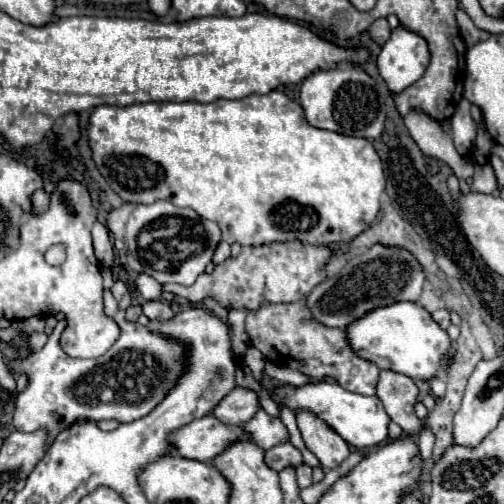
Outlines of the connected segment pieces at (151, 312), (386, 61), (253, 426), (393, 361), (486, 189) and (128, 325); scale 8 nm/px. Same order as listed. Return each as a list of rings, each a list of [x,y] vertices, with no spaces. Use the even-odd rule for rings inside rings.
[[[147,301],[145,305],[143,305],[143,313],[151,319],[151,321],[169,321],[169,319],[173,319],[173,309],[171,309],[171,305],[167,303],[167,301]]]
[[[399,25],[391,31],[389,41],[381,47],[377,67],[389,91],[401,93],[423,77],[429,59],[431,53],[427,41],[421,35]]]
[[[263,409],[249,423],[245,423],[243,429],[251,433],[253,441],[263,449],[271,449],[275,445],[289,441],[289,431],[283,425],[283,421],[279,417],[267,415]]]
[[[393,303],[391,307],[371,311],[371,315],[365,315],[347,327],[347,339],[353,351],[363,359],[377,363],[381,369],[421,381],[431,381],[443,363],[451,363],[445,359],[451,357],[451,353],[455,355],[455,347],[447,331],[441,329],[433,321],[431,313],[417,303]]]
[[[489,163],[485,165],[475,165],[475,173],[473,173],[473,183],[471,183],[471,191],[473,193],[493,193],[497,191],[497,179],[495,179],[495,173],[491,169]]]
[[[109,289],[103,293],[103,299],[105,313],[113,317],[121,327],[119,339],[105,355],[97,359],[69,357],[59,347],[61,329],[65,329],[65,321],[59,321],[41,351],[35,351],[31,353],[31,357],[17,359],[13,363],[15,371],[29,377],[25,391],[21,391],[15,399],[15,427],[23,433],[35,433],[43,429],[47,433],[45,449],[51,447],[55,435],[59,435],[63,427],[69,427],[79,419],[117,419],[119,423],[129,423],[149,415],[167,397],[167,393],[175,389],[175,385],[187,371],[189,347],[181,339],[153,333],[141,323],[127,321],[125,311],[119,309]]]

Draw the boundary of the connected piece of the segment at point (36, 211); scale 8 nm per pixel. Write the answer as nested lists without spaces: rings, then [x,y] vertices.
[[[35,191],[31,195],[31,205],[33,205],[33,215],[41,215],[49,207],[49,193],[45,191]]]

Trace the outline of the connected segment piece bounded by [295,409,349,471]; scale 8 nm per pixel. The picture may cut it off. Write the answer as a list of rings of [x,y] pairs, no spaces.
[[[301,409],[297,411],[297,427],[303,435],[305,447],[321,461],[321,467],[327,471],[331,467],[337,467],[347,455],[347,443],[313,411]]]

